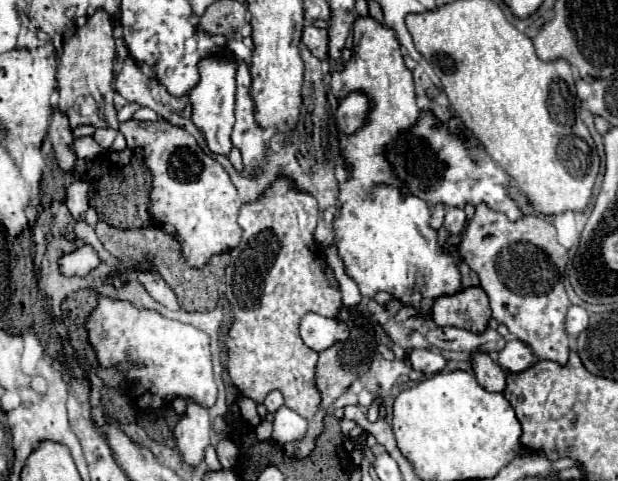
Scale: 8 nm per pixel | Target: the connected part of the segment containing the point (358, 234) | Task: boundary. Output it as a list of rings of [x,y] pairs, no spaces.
[[[357,17],[353,25],[353,57],[343,65],[341,71],[331,73],[327,101],[331,109],[337,109],[339,101],[345,99],[353,91],[361,91],[371,99],[371,111],[365,119],[365,125],[357,129],[353,135],[345,135],[341,131],[335,133],[341,155],[349,169],[349,179],[339,183],[339,215],[333,219],[333,235],[337,239],[337,251],[345,265],[345,273],[359,285],[363,297],[373,297],[377,291],[387,291],[391,297],[399,299],[403,305],[411,305],[419,311],[417,317],[431,319],[431,309],[435,299],[443,295],[455,295],[463,289],[461,273],[457,257],[443,249],[437,241],[437,231],[429,225],[431,209],[429,205],[411,195],[405,183],[393,173],[393,165],[387,161],[385,151],[395,143],[399,133],[411,129],[421,117],[421,109],[415,103],[415,87],[411,71],[405,67],[399,41],[393,35],[393,29],[375,23],[371,17]]]

